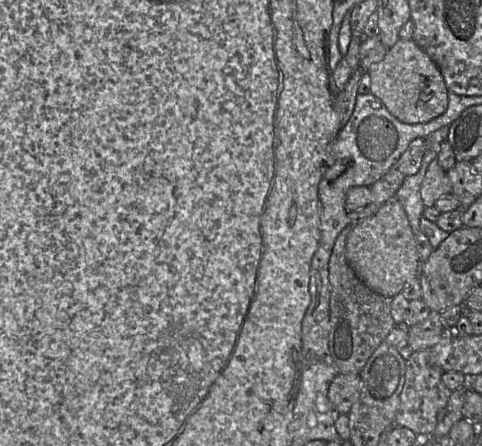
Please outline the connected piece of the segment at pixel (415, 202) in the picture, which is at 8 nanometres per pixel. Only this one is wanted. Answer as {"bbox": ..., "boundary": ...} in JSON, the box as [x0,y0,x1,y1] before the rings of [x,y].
{"bbox":[395,149,437,233],"boundary":[[[427,149],[422,158],[418,171],[404,179],[402,185],[397,190],[395,198],[405,209],[413,233],[420,231],[420,218],[425,206],[421,197],[421,185],[424,179],[425,170],[430,162],[437,157],[437,152]]]}

